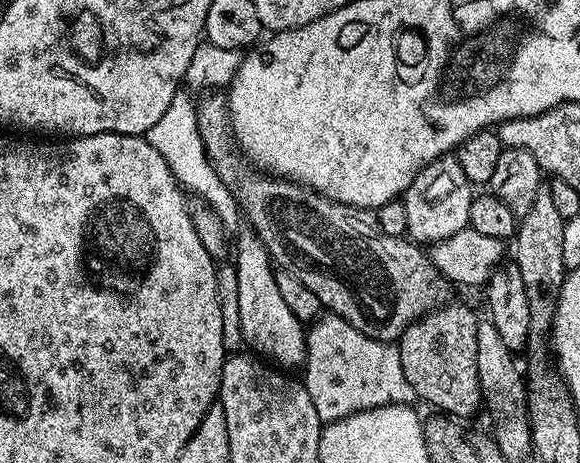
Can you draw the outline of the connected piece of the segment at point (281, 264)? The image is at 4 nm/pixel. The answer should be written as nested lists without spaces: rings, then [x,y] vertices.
[[[204,93],[199,96],[196,104],[198,132],[201,133],[201,140],[205,145],[205,153],[212,162],[214,169],[221,175],[222,181],[236,196],[236,202],[242,208],[243,214],[254,228],[264,248],[269,256],[274,260],[277,268],[288,271],[294,277],[298,277],[298,281],[302,281],[302,285],[306,285],[306,289],[314,292],[314,297],[318,297],[321,308],[327,309],[331,314],[342,317],[350,325],[354,325],[354,329],[358,329],[362,333],[366,333],[366,337],[374,337],[383,343],[399,340],[402,334],[411,323],[416,323],[424,315],[428,315],[437,307],[443,307],[445,303],[453,298],[453,284],[449,283],[448,278],[440,273],[440,270],[432,263],[431,254],[423,246],[417,245],[407,237],[390,237],[390,233],[382,233],[382,225],[378,225],[375,214],[371,210],[362,207],[351,207],[345,203],[334,201],[325,195],[319,195],[317,191],[313,191],[311,187],[304,187],[301,183],[291,183],[288,179],[273,177],[267,173],[261,173],[254,169],[253,164],[244,158],[241,150],[236,145],[236,136],[232,133],[232,121],[228,117],[228,101],[223,94],[220,93]]]

